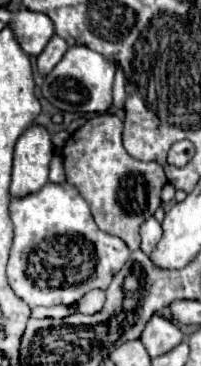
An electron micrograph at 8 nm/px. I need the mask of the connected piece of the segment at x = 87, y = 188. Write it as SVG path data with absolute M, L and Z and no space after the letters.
M99 114L87 120L63 146L63 162L67 170L67 182L71 182L91 208L95 224L121 238L129 250L137 250L141 244L139 224L153 216L161 204L161 188L167 178L163 166L157 162L141 162L127 154L121 144L123 122L113 114Z

